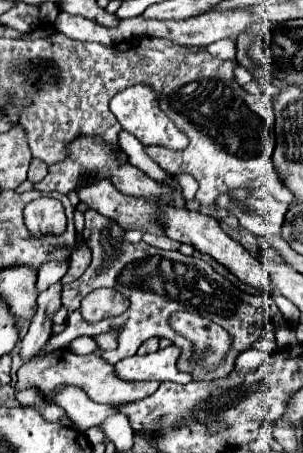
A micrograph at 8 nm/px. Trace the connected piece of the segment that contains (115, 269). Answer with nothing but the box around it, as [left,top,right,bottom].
[41,209,285,381]

